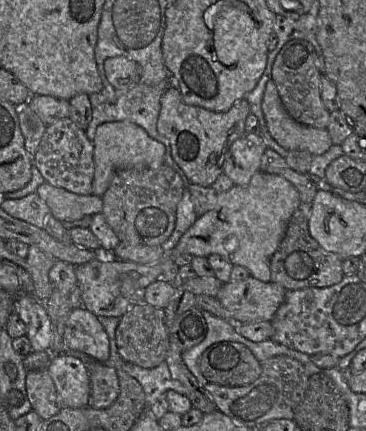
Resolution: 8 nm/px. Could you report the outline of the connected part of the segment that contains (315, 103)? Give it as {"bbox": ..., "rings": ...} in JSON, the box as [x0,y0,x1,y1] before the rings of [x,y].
{"bbox":[271,39,330,129],"rings":[[[293,39],[285,43],[278,52],[271,79],[277,86],[282,103],[290,116],[297,122],[319,129],[326,129],[330,112],[321,97],[321,60],[314,46],[305,39]]]}

